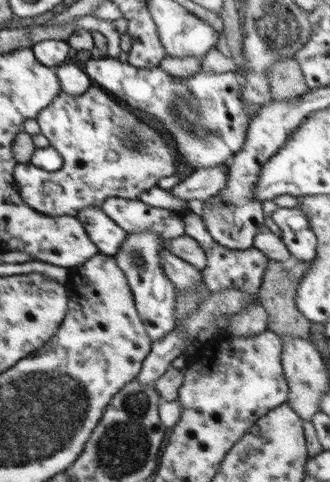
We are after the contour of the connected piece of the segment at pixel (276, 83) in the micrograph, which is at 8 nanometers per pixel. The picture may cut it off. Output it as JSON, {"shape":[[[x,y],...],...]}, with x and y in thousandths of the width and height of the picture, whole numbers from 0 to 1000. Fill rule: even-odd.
{"shape":[[[882,116],[852,124],[839,120],[833,129],[821,131],[809,158],[815,158],[818,193],[827,205],[885,212],[888,203],[912,201],[942,189],[924,170],[906,129]]]}

